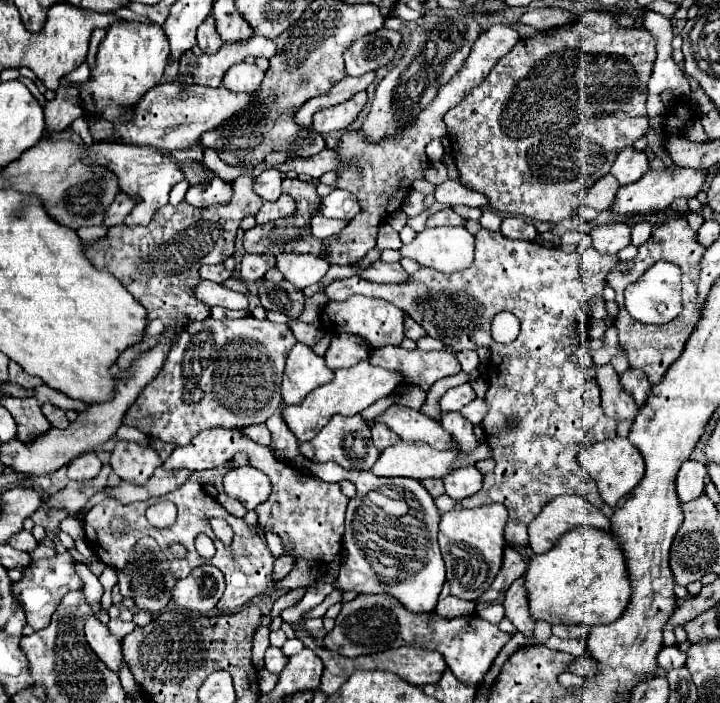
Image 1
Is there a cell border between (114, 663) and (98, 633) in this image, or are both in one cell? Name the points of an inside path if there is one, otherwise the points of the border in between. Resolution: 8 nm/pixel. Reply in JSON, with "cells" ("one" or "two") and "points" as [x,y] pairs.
{"cells":"one","points":[[105,649]]}

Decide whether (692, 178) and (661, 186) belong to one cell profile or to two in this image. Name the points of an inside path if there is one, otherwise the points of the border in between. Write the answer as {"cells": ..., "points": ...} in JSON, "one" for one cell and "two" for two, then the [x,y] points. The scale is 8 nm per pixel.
{"cells":"one","points":[[676,185]]}

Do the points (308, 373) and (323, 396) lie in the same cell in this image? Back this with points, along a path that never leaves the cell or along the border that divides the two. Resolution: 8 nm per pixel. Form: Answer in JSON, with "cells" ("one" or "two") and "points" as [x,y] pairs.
{"cells":"two","points":[[283,406],[299,405],[314,389],[330,383],[334,379],[334,372]]}

